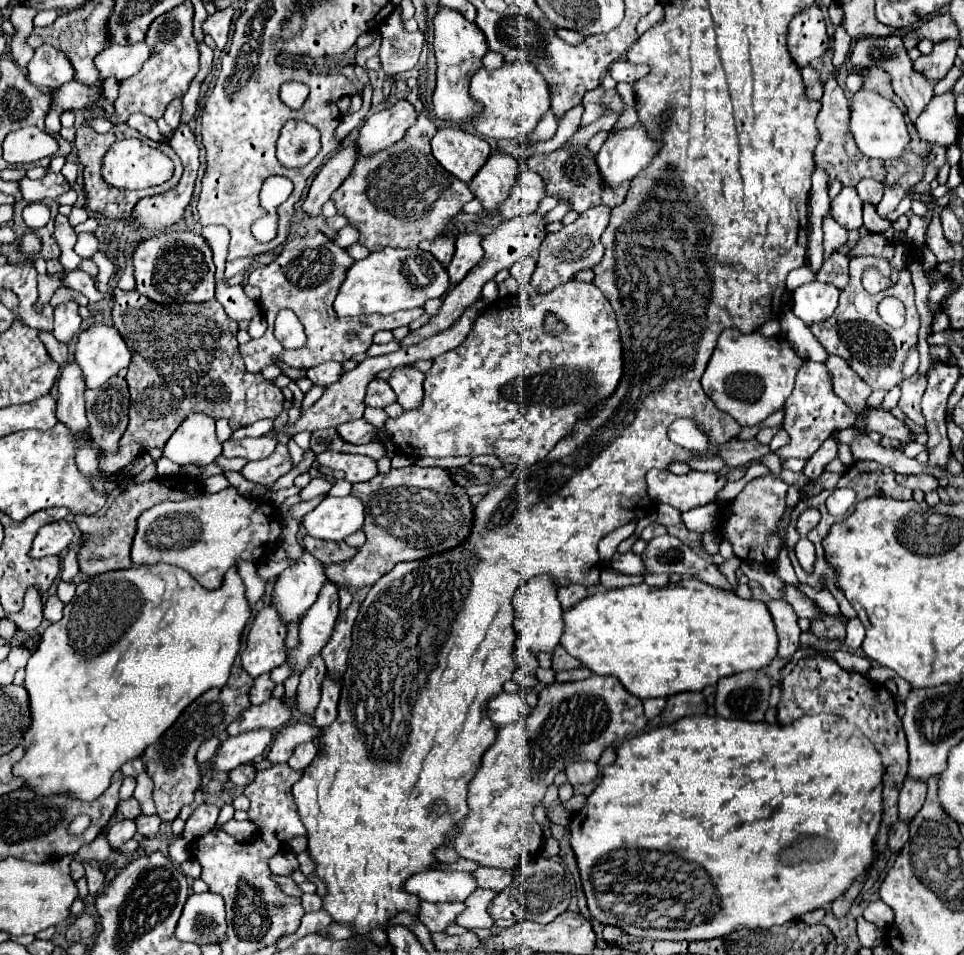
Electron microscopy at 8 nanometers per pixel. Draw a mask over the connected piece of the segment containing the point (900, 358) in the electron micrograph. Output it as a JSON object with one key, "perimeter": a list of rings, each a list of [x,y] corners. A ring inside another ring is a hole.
{"perimeter":[[[856,256],[850,260],[850,284],[842,290],[840,294],[840,304],[834,310],[832,318],[826,318],[824,322],[816,322],[810,326],[810,332],[818,338],[818,342],[826,348],[828,354],[836,354],[840,358],[844,358],[852,370],[866,382],[870,384],[874,390],[890,390],[894,386],[902,388],[902,396],[898,406],[902,408],[902,412],[914,420],[918,426],[924,426],[924,416],[920,410],[920,400],[922,394],[926,390],[926,376],[918,376],[914,374],[910,380],[902,380],[902,364],[906,360],[906,352],[910,346],[916,344],[916,336],[918,336],[918,328],[920,328],[920,316],[916,312],[914,306],[914,286],[912,286],[912,278],[908,270],[900,272],[898,282],[880,292],[880,294],[868,294],[862,288],[862,272],[866,266],[876,266],[880,272],[890,272],[888,268],[888,260],[886,258],[876,258],[876,256]],[[886,296],[894,296],[898,298],[904,308],[906,308],[906,322],[902,328],[894,330],[888,324],[884,324],[878,316],[878,304],[882,298]]]}

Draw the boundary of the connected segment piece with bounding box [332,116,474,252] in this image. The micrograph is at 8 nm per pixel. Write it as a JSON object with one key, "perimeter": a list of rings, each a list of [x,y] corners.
{"perimeter":[[[418,116],[416,124],[406,132],[406,136],[372,156],[362,156],[352,174],[346,178],[346,182],[332,194],[332,202],[336,204],[338,214],[348,218],[348,224],[354,226],[360,234],[358,242],[366,246],[370,252],[378,252],[386,246],[390,248],[418,248],[422,240],[432,240],[448,230],[450,220],[462,212],[462,206],[474,198],[468,184],[454,178],[450,172],[446,172],[436,158],[430,152],[430,138],[434,136],[436,128],[430,124],[426,116]]]}

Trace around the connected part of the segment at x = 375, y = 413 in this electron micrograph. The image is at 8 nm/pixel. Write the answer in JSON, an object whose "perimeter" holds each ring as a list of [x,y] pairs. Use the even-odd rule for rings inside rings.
{"perimeter":[[[366,408],[364,418],[368,418],[370,424],[374,424],[380,432],[384,432],[384,424],[386,424],[386,420],[388,420],[388,414],[386,414],[384,410],[378,410],[378,408]]]}

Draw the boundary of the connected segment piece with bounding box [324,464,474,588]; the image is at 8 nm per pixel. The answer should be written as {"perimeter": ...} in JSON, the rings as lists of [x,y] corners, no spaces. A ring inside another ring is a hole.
{"perimeter":[[[416,464],[400,470],[392,468],[388,474],[352,484],[352,496],[360,498],[366,506],[366,520],[362,526],[366,542],[352,560],[324,564],[324,574],[346,588],[372,586],[398,562],[428,558],[460,546],[460,542],[468,540],[474,522],[474,504],[470,496],[448,478],[446,468],[422,468]]]}

